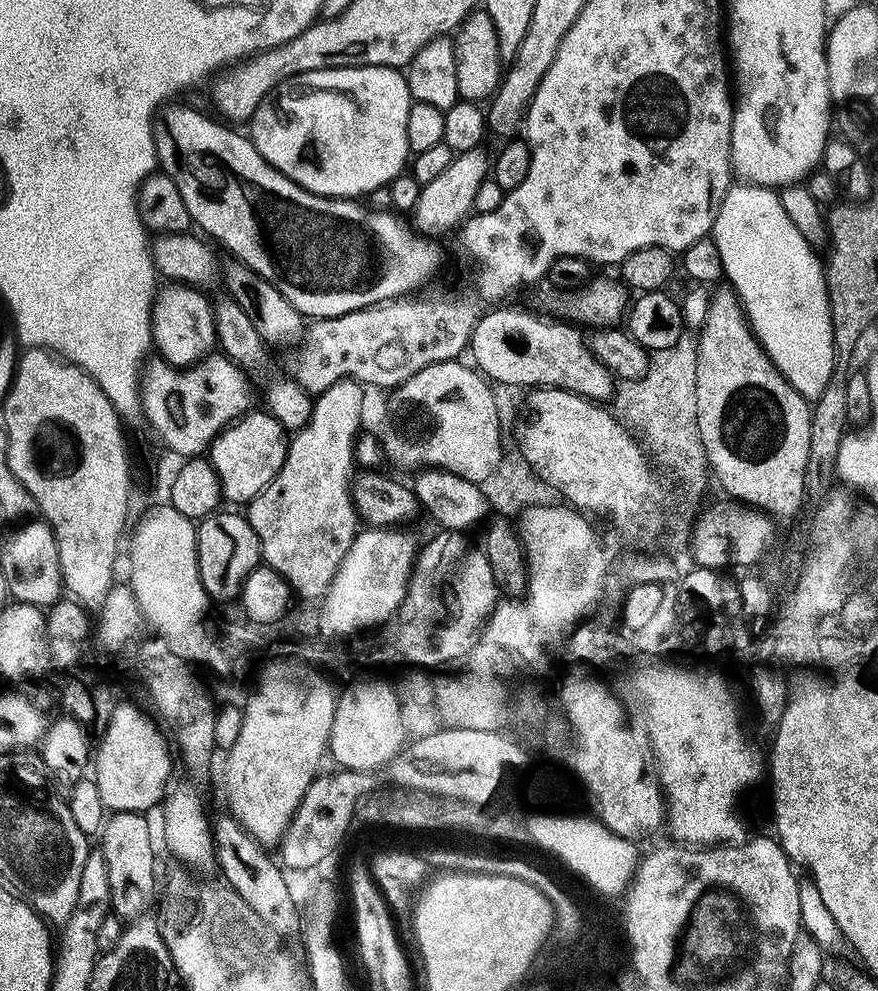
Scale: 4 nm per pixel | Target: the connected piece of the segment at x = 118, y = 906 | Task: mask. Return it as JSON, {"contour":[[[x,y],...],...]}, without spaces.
{"contour":[[[113,812],[111,815],[107,817],[104,821],[103,828],[100,829],[100,835],[98,837],[98,849],[102,854],[102,858],[105,859],[106,864],[106,873],[109,874],[109,890],[110,890],[110,898],[112,899],[112,907],[111,911],[117,916],[121,922],[131,922],[133,920],[138,919],[139,916],[145,915],[149,911],[148,908],[154,901],[157,899],[158,896],[158,884],[156,888],[156,852],[152,849],[152,828],[148,825],[147,815],[141,814],[139,812]]]}

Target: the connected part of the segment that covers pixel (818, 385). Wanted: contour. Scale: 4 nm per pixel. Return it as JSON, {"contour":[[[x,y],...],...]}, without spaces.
{"contour":[[[737,183],[728,189],[726,198],[722,202],[722,206],[716,215],[716,221],[710,233],[711,239],[715,241],[718,248],[718,254],[721,255],[721,266],[723,268],[723,279],[730,285],[732,291],[735,292],[740,300],[740,305],[744,307],[744,315],[748,317],[748,324],[752,328],[752,332],[756,335],[757,342],[764,347],[764,352],[770,359],[772,365],[786,378],[786,382],[790,382],[790,386],[794,386],[794,390],[798,394],[804,395],[805,400],[815,401],[817,395],[823,390],[825,379],[831,374],[834,366],[834,338],[832,337],[831,324],[831,306],[828,305],[828,290],[825,280],[825,265],[815,256],[817,254],[811,244],[808,244],[806,238],[798,232],[794,222],[790,222],[790,217],[783,209],[779,195],[773,189],[760,188],[757,184]]]}

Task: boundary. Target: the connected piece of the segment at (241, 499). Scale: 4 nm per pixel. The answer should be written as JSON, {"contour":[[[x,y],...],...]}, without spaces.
{"contour":[[[252,410],[228,425],[210,449],[210,459],[220,479],[223,499],[233,500],[241,506],[251,502],[276,477],[278,470],[282,470],[289,443],[289,433],[267,410]]]}

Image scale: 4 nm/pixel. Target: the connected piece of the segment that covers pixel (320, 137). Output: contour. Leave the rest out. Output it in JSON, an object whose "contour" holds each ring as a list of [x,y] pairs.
{"contour":[[[336,67],[300,72],[286,79],[259,103],[248,122],[248,137],[255,148],[280,173],[324,197],[357,199],[403,175],[410,153],[406,125],[413,99],[407,75],[392,67]]]}

